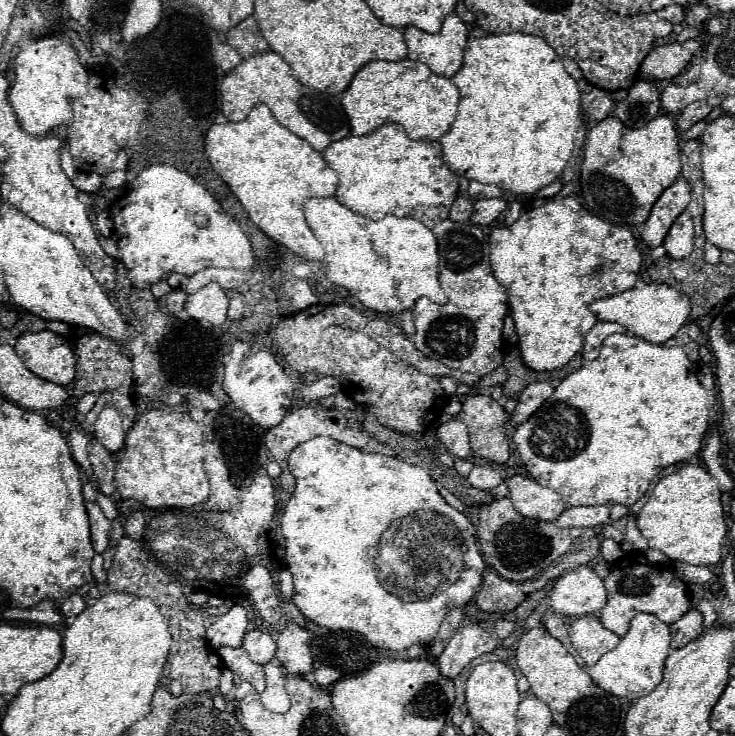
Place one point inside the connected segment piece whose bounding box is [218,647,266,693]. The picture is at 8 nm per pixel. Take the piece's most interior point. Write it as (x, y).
(237, 659)

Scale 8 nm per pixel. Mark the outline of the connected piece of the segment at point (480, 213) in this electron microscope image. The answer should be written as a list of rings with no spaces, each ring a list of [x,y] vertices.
[[[478,199],[474,205],[476,211],[474,211],[472,221],[478,225],[490,225],[502,215],[506,207],[508,207],[508,201],[504,199]]]

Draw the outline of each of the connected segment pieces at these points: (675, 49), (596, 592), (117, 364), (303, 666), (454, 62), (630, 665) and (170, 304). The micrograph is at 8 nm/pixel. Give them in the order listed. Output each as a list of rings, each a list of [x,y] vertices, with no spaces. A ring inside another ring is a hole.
[[[691,39],[684,43],[674,42],[666,47],[656,47],[646,55],[640,71],[648,81],[671,80],[686,69],[700,46],[699,41]]]
[[[578,567],[560,577],[552,587],[552,609],[560,615],[586,615],[606,605],[606,589],[590,567]]]
[[[90,333],[84,335],[78,341],[78,375],[76,375],[76,391],[78,395],[84,393],[100,393],[100,391],[110,391],[112,397],[126,397],[128,389],[132,385],[132,371],[130,371],[130,359],[126,359],[120,353],[120,347],[98,335],[98,333]]]
[[[290,623],[282,633],[274,635],[274,639],[278,645],[276,657],[288,673],[302,675],[312,671],[312,659],[308,653],[308,641],[310,641],[308,631],[304,631],[296,623]]]
[[[448,15],[442,31],[430,35],[418,27],[406,29],[410,57],[426,63],[436,75],[454,77],[464,65],[466,29],[458,15]]]
[[[638,613],[630,623],[628,633],[620,639],[618,647],[602,655],[600,661],[588,669],[588,673],[604,691],[626,699],[638,699],[642,695],[648,695],[662,681],[664,659],[668,657],[668,643],[668,625],[656,615]]]
[[[172,289],[170,295],[168,295],[168,299],[166,299],[166,307],[168,307],[168,311],[178,313],[178,311],[182,309],[184,301],[186,301],[186,295],[188,295],[188,293],[186,293],[184,289]]]

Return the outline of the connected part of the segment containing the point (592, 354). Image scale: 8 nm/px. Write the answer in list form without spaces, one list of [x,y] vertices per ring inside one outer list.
[[[598,321],[584,337],[584,357],[586,359],[596,359],[604,339],[612,333],[626,333],[626,327],[620,323],[610,323],[610,321]]]

